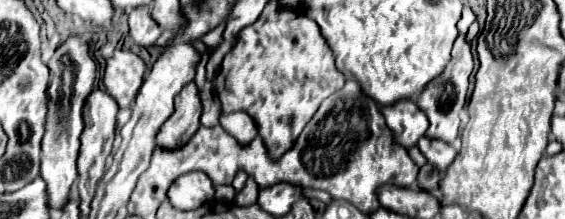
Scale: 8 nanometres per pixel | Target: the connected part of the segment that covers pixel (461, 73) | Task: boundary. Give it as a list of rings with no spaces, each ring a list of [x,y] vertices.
[[[460,34],[454,42],[452,48],[452,58],[446,66],[446,70],[442,70],[442,74],[438,74],[438,78],[434,78],[434,82],[430,82],[430,86],[426,86],[426,90],[422,90],[422,94],[418,96],[418,106],[426,112],[430,126],[426,130],[428,138],[440,138],[444,142],[454,142],[456,134],[458,134],[458,126],[460,126],[460,110],[466,104],[466,90],[468,90],[468,76],[472,74],[472,52],[470,52],[470,44],[466,42],[466,36]]]

